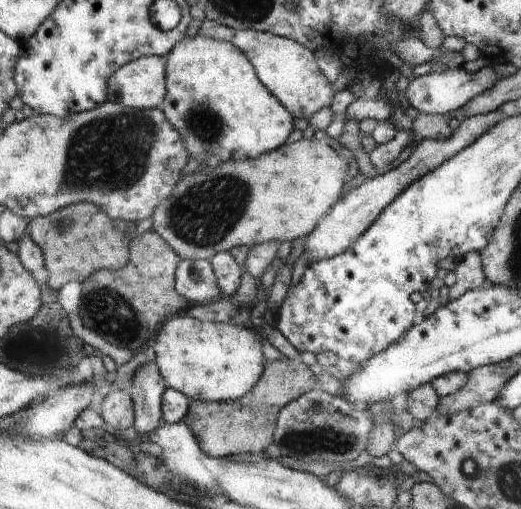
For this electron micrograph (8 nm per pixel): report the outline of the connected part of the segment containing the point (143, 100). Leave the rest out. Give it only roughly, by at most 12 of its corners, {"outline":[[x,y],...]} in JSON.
{"outline":[[145,56],[110,78],[109,101],[162,109],[169,56]]}

